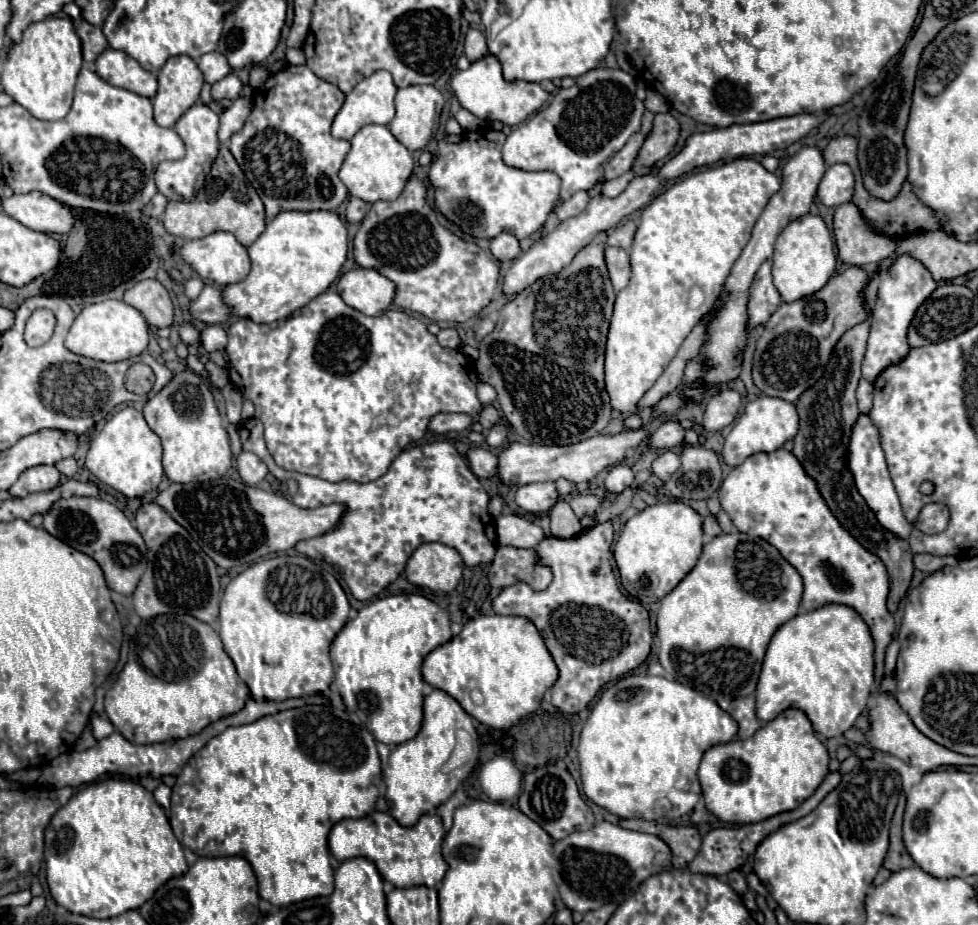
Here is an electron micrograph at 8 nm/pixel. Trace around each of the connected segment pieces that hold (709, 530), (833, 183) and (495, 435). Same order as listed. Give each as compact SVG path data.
M714 515L704 517L704 533L706 533L706 537L716 537L716 535L722 533L722 529L720 529L720 525L718 525Z
M844 163L828 167L818 185L820 203L826 207L836 207L836 205L852 201L852 195L854 195L852 169Z
M498 423L498 425L494 425L494 427L488 431L486 443L488 443L490 447L500 447L500 445L504 445L504 441L506 441L506 435L508 435L506 427Z

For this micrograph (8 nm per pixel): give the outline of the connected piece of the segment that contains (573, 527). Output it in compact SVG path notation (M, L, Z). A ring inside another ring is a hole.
M558 503L556 509L552 509L552 523L550 523L550 533L554 537L562 537L568 539L572 535L578 535L582 531L580 519L574 515L574 511L570 509L570 505L566 503ZM562 507L562 511L558 511Z

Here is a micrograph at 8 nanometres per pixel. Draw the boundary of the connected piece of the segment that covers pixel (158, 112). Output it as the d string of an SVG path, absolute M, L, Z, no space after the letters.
M188 55L166 61L158 73L158 93L152 99L154 119L160 127L174 127L176 121L200 101L204 75Z

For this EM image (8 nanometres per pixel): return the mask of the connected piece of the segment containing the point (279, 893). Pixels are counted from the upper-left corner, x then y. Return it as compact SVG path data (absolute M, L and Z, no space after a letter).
M306 705L298 709L280 711L276 715L262 717L250 725L240 727L228 727L218 737L210 739L182 769L182 773L176 777L176 785L172 787L172 807L170 807L170 825L174 829L174 835L178 841L192 849L198 857L224 857L224 855L240 855L250 861L254 867L254 873L258 877L258 891L260 897L270 901L276 907L286 907L288 903L298 903L312 897L332 895L334 887L334 871L330 865L330 851L328 851L328 833L334 823L342 819L356 819L368 815L378 799L378 785L382 783L382 769L380 769L380 757L376 751L376 741L372 741L372 733L360 725L354 725L348 717L348 713L330 707L330 705Z

